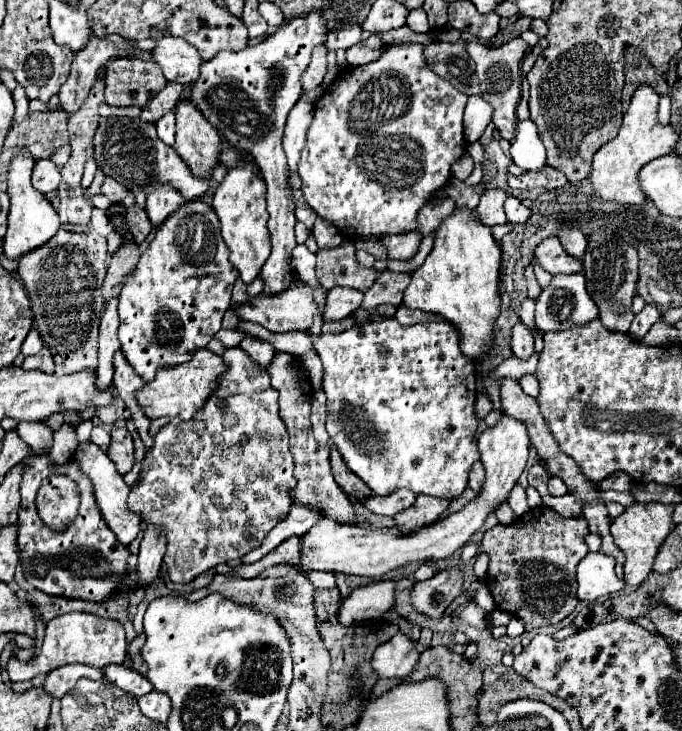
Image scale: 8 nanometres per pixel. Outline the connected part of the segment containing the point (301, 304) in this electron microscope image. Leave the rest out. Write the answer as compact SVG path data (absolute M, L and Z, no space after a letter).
M299 282L293 288L285 290L281 296L257 296L251 300L251 304L243 304L241 308L233 310L237 312L237 316L241 316L241 320L257 322L271 332L305 332L313 326L313 318L319 312L319 306L313 300L313 288L305 282Z

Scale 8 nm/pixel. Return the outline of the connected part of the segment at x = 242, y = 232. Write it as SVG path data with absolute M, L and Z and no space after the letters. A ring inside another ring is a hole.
M245 164L243 168L233 168L225 176L225 180L217 186L213 196L213 210L221 224L221 236L229 248L229 260L239 270L239 278L249 284L253 282L261 266L271 254L269 244L269 230L267 230L267 202L265 202L265 182L253 172L251 164Z

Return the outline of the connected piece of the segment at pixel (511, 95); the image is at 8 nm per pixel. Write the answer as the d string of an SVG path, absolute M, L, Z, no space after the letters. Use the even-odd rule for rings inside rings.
M515 38L499 48L487 48L479 42L467 42L467 48L469 48L469 56L477 64L477 76L481 80L483 98L495 108L493 124L497 126L499 134L511 142L515 138L515 128L519 122L515 110L521 98L521 60L525 58L529 44L525 44L521 38Z

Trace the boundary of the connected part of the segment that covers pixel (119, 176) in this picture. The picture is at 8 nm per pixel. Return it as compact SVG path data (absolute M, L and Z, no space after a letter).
M103 118L95 134L95 160L99 168L123 184L129 192L149 194L159 184L169 184L185 200L195 200L211 190L211 180L203 180L191 174L191 168L181 156L167 144L163 144L153 124L141 124L139 118Z

